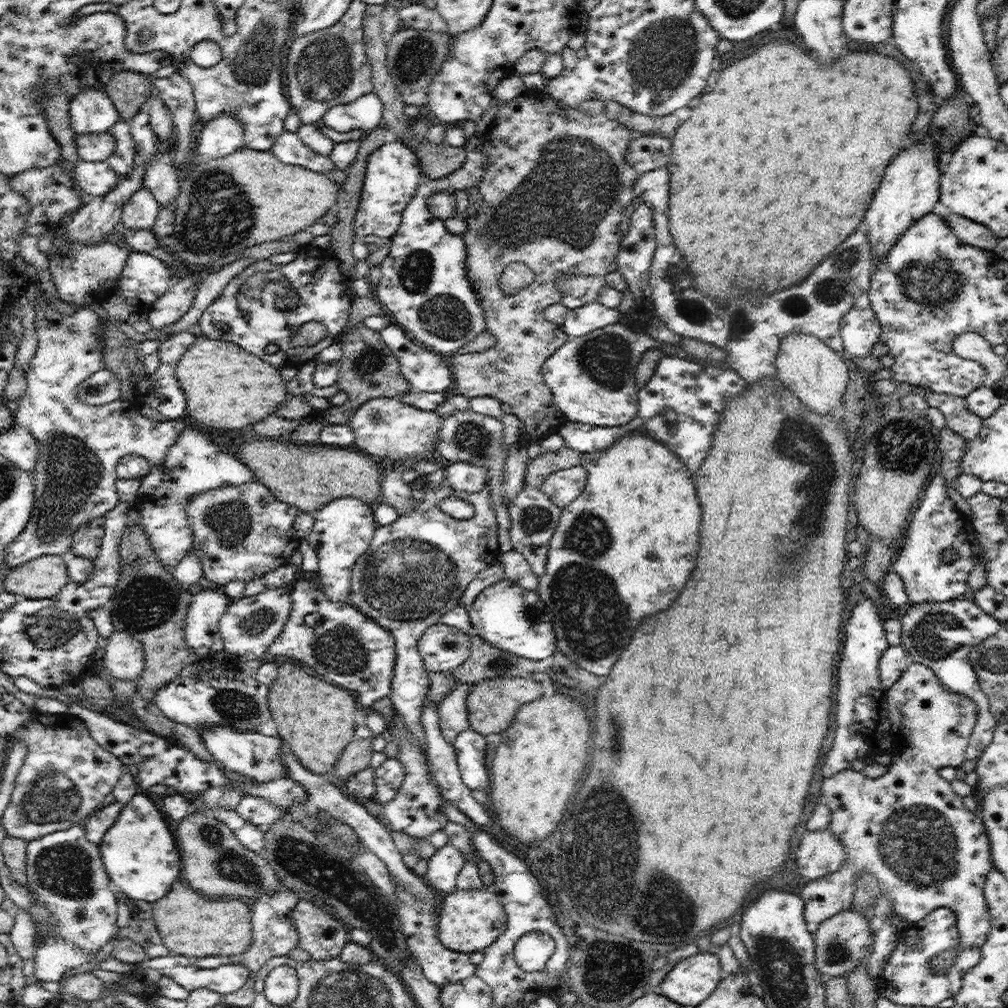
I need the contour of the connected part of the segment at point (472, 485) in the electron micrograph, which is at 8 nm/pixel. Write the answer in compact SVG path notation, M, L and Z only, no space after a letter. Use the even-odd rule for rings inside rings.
M458 461L452 463L445 471L445 481L455 490L478 493L487 486L488 469L476 467L470 463Z

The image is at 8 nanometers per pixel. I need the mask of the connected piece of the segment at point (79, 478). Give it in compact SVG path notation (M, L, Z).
M35 280L34 283L28 288L25 292L27 299L33 305L35 310L35 331L38 337L38 346L35 355L30 360L29 367L27 368L27 373L25 377L27 378L27 387L25 393L19 398L19 401L16 402L12 407L15 415L15 422L18 427L28 430L32 433L32 437L38 441L39 456L38 461L35 464L33 471L34 476L34 511L32 512L32 517L28 521L26 528L22 531L20 536L17 536L12 544L7 546L5 551L5 562L3 563L3 568L6 571L4 574L5 577L8 576L8 572L14 570L16 566L20 567L20 564L26 564L29 560L34 560L42 555L62 555L66 556L71 550L71 538L72 535L77 531L77 528L90 520L95 518L104 517L110 510L113 510L120 502L120 498L115 487L116 482L119 480L116 476L116 465L120 459L128 454L140 454L142 458L146 458L146 462L150 464L152 468L160 468L166 460L166 454L170 452L170 446L176 442L176 438L180 436L180 432L185 429L182 421L178 422L174 419L169 419L169 421L159 422L155 419L150 419L144 417L138 408L134 408L134 404L130 404L129 401L123 399L114 400L114 402L108 402L106 406L96 405L90 406L82 403L77 397L77 386L78 383L86 380L89 376L92 376L94 372L104 369L104 355L103 355L103 334L101 334L101 321L98 319L98 314L91 310L90 308L80 309L75 311L73 315L62 315L59 311L56 311L50 307L48 301L48 296L40 287L39 283Z

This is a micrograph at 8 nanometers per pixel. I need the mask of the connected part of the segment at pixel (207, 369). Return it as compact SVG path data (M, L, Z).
M204 335L196 336L192 346L182 355L176 367L176 376L186 395L187 412L198 422L212 428L242 429L254 420L262 420L272 414L288 397L287 380L280 374L279 368L244 352L240 346L229 340L214 340Z

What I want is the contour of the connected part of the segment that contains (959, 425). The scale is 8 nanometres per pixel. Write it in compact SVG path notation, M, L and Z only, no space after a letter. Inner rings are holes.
M929 388L925 391L929 406L938 408L944 414L947 428L966 442L972 442L979 436L983 420L970 410L966 397L934 392Z

